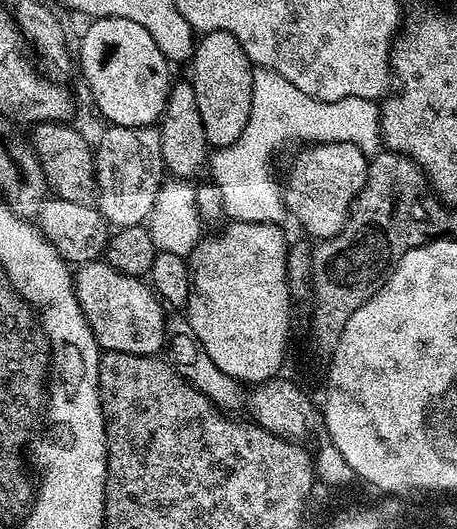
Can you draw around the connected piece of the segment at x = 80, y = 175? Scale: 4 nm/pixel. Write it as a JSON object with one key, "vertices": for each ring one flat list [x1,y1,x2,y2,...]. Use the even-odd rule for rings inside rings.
{"vertices":[[39,122,33,127,34,135,29,135,28,141,33,146,40,164,44,168,46,186,52,191,53,197,72,200,72,204,90,204,95,201,98,181,94,175,94,152,92,142,85,138,74,124,64,122]]}

